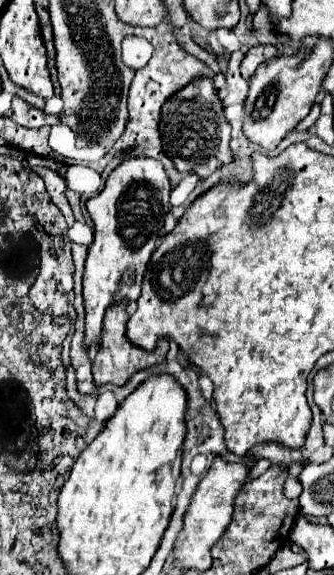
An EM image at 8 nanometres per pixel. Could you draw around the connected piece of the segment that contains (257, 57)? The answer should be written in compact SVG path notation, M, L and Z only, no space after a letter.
M254 46L254 48L250 48L248 54L246 54L244 60L242 60L242 66L240 66L242 76L244 76L244 78L252 78L252 74L256 72L256 68L258 68L262 62L270 60L274 54L276 54L276 50L274 50L272 46Z

